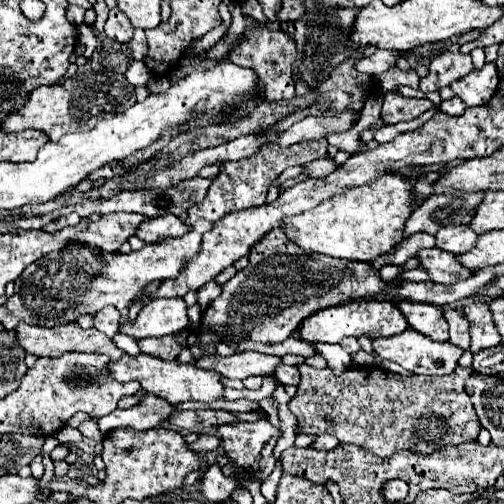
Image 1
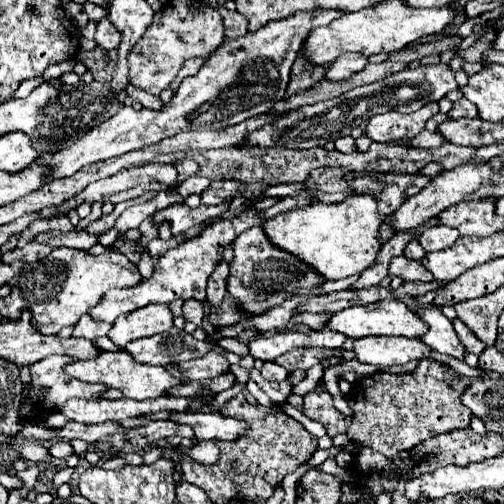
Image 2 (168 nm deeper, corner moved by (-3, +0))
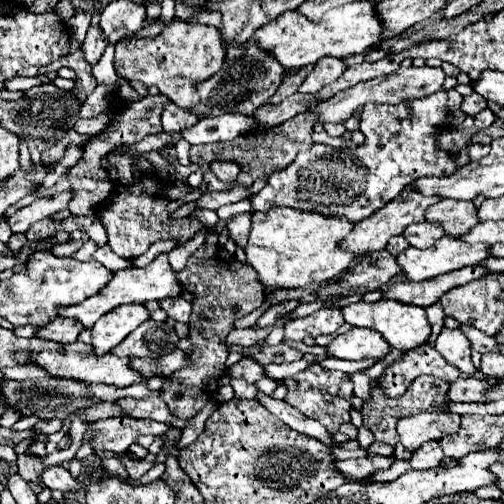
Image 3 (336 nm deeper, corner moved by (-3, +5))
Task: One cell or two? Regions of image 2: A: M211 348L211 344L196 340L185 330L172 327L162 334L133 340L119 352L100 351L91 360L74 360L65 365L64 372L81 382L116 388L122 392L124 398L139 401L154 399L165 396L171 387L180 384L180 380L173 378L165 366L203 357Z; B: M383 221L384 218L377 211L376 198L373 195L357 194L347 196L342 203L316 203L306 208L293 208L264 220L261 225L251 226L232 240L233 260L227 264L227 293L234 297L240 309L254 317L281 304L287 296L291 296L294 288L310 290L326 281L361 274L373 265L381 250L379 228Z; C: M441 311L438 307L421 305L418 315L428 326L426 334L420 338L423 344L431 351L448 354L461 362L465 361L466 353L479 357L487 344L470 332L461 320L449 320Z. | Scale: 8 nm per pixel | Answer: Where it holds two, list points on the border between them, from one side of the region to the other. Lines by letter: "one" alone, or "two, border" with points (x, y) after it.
A: two, border (123, 351), (126, 351), (136, 361), (160, 364), (164, 367)
B: two, border (260, 225), (266, 237), (274, 245), (303, 261), (325, 281)
C: two, border (452, 321), (456, 336), (467, 352)

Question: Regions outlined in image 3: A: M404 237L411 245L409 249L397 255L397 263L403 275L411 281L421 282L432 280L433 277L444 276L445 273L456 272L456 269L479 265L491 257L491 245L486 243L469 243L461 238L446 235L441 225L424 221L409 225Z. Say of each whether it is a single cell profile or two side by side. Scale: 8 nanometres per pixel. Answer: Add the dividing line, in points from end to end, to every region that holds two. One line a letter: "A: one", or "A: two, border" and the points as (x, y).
A: two, border (445, 235), (427, 248), (411, 247)

